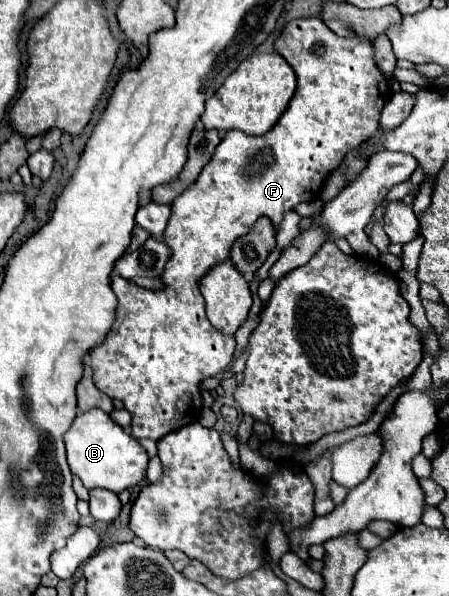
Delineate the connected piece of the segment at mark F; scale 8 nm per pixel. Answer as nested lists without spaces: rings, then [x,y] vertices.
[[[321,18],[291,20],[291,22],[285,26],[285,30],[279,34],[279,38],[275,40],[275,52],[279,52],[279,54],[291,64],[291,68],[295,70],[295,74],[297,74],[297,92],[295,92],[295,96],[291,98],[289,108],[283,112],[283,116],[279,118],[279,122],[277,122],[267,134],[263,134],[263,136],[249,136],[249,134],[245,134],[245,132],[241,132],[241,130],[229,130],[229,132],[225,134],[225,140],[221,140],[221,144],[217,146],[217,150],[215,150],[215,154],[213,154],[213,158],[211,158],[211,162],[209,162],[209,164],[203,168],[203,172],[199,174],[197,182],[195,182],[191,188],[187,188],[187,192],[183,192],[179,198],[175,198],[175,202],[171,204],[171,218],[169,218],[169,224],[167,224],[169,228],[165,228],[163,238],[161,238],[161,240],[171,248],[171,252],[173,252],[171,258],[169,258],[169,262],[167,262],[167,266],[165,266],[165,272],[163,272],[163,276],[161,276],[165,288],[163,288],[161,292],[153,292],[153,290],[139,288],[137,284],[131,284],[131,282],[123,280],[123,278],[117,276],[117,274],[111,276],[111,288],[113,288],[113,292],[115,292],[115,296],[117,296],[117,302],[119,302],[119,304],[117,304],[117,316],[115,316],[115,322],[113,322],[111,330],[107,332],[105,340],[103,340],[101,344],[97,344],[97,346],[89,352],[89,358],[91,358],[91,368],[93,368],[93,382],[95,382],[95,386],[97,386],[101,392],[105,392],[109,398],[121,400],[123,406],[131,412],[131,416],[133,416],[133,432],[131,432],[131,434],[133,434],[135,438],[153,438],[153,440],[161,440],[165,434],[169,434],[169,432],[173,432],[173,430],[177,430],[177,428],[181,428],[181,426],[185,426],[185,424],[195,422],[195,420],[199,418],[201,408],[203,408],[201,392],[199,392],[199,382],[201,382],[203,378],[217,376],[217,374],[225,372],[227,366],[229,366],[229,362],[231,362],[231,356],[233,356],[233,350],[235,350],[235,336],[227,336],[227,334],[219,332],[219,330],[207,320],[207,316],[205,316],[205,302],[203,302],[203,296],[201,296],[201,292],[199,292],[199,280],[201,280],[201,276],[203,276],[211,266],[215,266],[217,262],[223,262],[223,260],[229,258],[229,250],[231,250],[233,242],[235,242],[239,236],[247,234],[247,232],[251,230],[251,224],[253,224],[259,216],[263,216],[263,214],[269,216],[271,222],[273,222],[273,226],[277,228],[285,212],[293,210],[299,202],[307,202],[307,200],[317,198],[319,192],[321,192],[321,188],[323,188],[323,184],[325,184],[325,180],[327,180],[327,176],[341,164],[341,160],[345,158],[345,154],[347,154],[349,150],[357,148],[361,142],[365,142],[365,140],[377,130],[377,126],[379,126],[379,114],[381,114],[383,106],[387,104],[387,100],[393,96],[393,92],[391,92],[391,88],[389,88],[389,84],[387,84],[387,78],[383,76],[383,72],[379,70],[379,66],[377,66],[377,62],[375,62],[375,46],[373,46],[373,40],[363,38],[363,36],[341,38],[341,36],[337,36],[335,32],[331,32],[327,26],[323,26],[323,20],[321,20]]]

